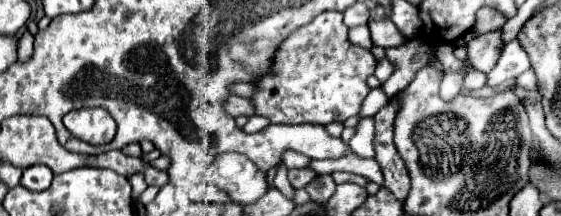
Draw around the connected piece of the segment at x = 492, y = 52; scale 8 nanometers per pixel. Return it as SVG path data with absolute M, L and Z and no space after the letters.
M494 30L488 34L476 36L468 42L468 58L476 70L490 72L496 66L502 48L504 48L502 30Z

